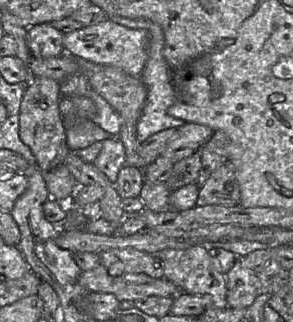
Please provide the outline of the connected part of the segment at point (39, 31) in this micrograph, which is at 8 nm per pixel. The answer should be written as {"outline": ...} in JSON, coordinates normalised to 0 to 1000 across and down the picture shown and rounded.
{"outline":[[[143,71],[92,87],[92,137],[106,171],[126,180],[177,180],[208,174],[218,102],[184,87],[171,71]]]}

